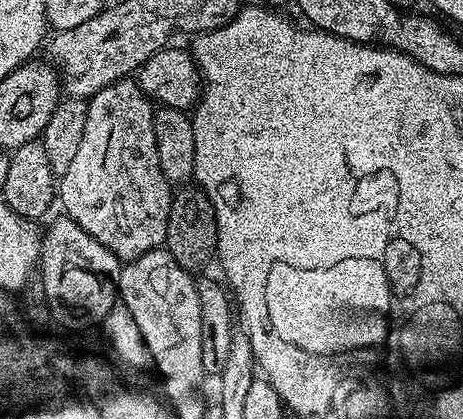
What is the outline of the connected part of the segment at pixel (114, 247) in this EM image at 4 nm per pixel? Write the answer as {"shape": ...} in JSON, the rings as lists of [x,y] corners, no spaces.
{"shape":[[[123,79],[112,83],[108,87],[104,87],[99,93],[89,98],[86,107],[86,122],[84,123],[84,135],[80,139],[80,143],[76,147],[76,155],[72,155],[72,159],[68,163],[68,171],[64,171],[64,175],[57,182],[56,193],[60,198],[60,205],[64,208],[65,216],[71,217],[76,223],[80,223],[80,227],[84,227],[84,231],[88,231],[88,235],[92,235],[92,239],[96,239],[100,243],[104,243],[104,247],[108,247],[108,251],[112,251],[118,256],[119,261],[125,263],[136,260],[140,255],[144,255],[148,251],[159,248],[166,240],[166,232],[168,231],[168,215],[170,214],[170,199],[172,196],[172,186],[167,181],[164,171],[160,171],[160,159],[156,159],[156,135],[154,134],[154,111],[155,106],[152,104],[151,98],[143,93],[142,88],[138,86],[137,80]]]}

